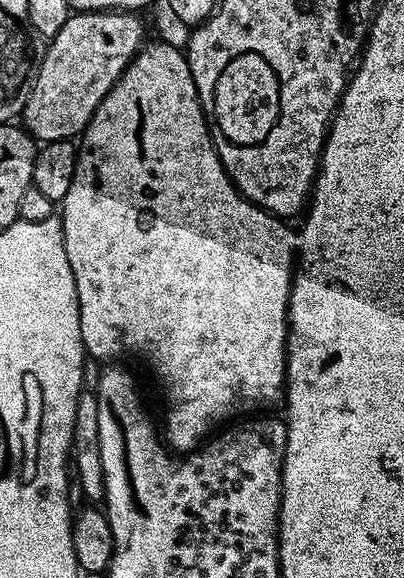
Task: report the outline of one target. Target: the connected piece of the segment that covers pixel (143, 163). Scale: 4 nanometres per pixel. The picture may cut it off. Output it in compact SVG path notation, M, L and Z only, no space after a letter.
M160 40L151 42L142 45L138 50L136 58L121 73L121 79L113 85L111 92L107 92L107 96L99 104L99 108L93 113L93 118L80 135L75 180L67 196L59 204L59 224L63 228L63 244L67 248L67 260L75 276L75 288L79 300L79 324L86 355L90 359L121 360L124 354L138 354L139 357L149 361L154 376L165 385L165 394L173 401L165 414L164 441L170 451L184 456L198 449L218 428L224 427L225 418L233 418L236 414L249 416L252 415L249 414L252 410L265 412L268 411L265 410L268 406L286 401L285 364L289 336L289 289L293 287L299 238L294 227L293 230L289 227L292 225L288 221L278 218L276 214L267 213L253 202L248 202L237 191L237 185L233 183L229 173L225 171L225 165L217 155L209 131L209 121L205 118L199 92L195 88L195 80L191 76L186 51L171 48L171 44Z

